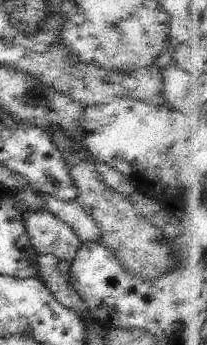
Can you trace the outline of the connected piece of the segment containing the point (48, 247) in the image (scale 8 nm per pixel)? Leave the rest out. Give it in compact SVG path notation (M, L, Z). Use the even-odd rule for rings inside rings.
M47 208L23 211L22 221L27 226L30 243L37 256L53 254L72 262L80 240L74 235L70 224Z

